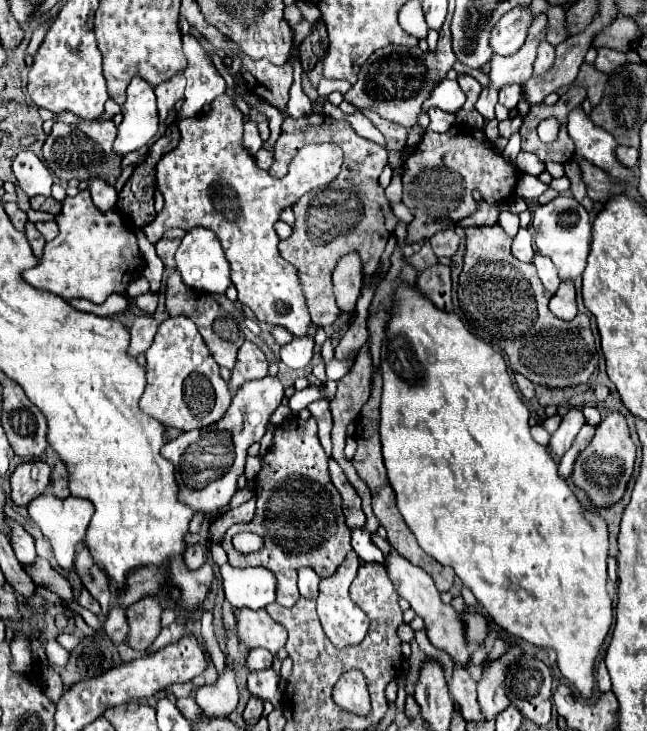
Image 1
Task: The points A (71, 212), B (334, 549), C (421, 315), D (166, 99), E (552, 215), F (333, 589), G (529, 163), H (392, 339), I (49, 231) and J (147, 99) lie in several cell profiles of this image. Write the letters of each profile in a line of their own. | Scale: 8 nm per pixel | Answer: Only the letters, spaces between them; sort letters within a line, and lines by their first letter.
A
B
C H
D
E
F
G
I
J

